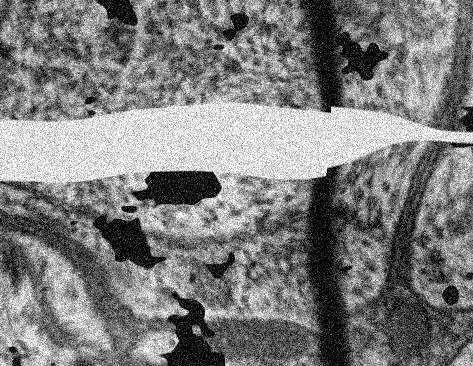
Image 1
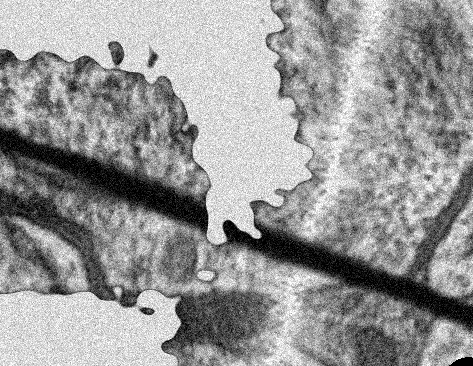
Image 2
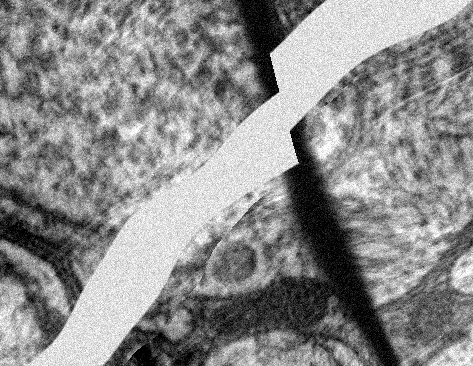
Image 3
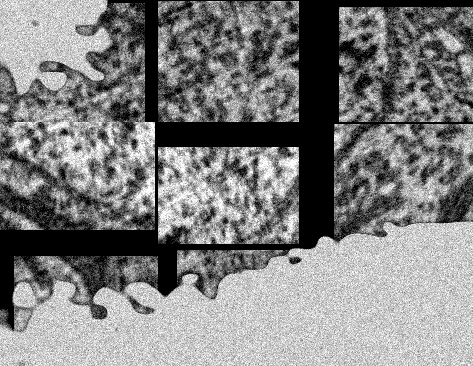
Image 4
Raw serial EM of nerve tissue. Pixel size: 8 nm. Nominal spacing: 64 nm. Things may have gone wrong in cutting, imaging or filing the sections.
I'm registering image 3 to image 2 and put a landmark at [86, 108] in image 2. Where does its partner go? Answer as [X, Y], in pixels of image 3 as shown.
[77, 58]

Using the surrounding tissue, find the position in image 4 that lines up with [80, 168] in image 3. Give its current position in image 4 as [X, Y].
[100, 148]

